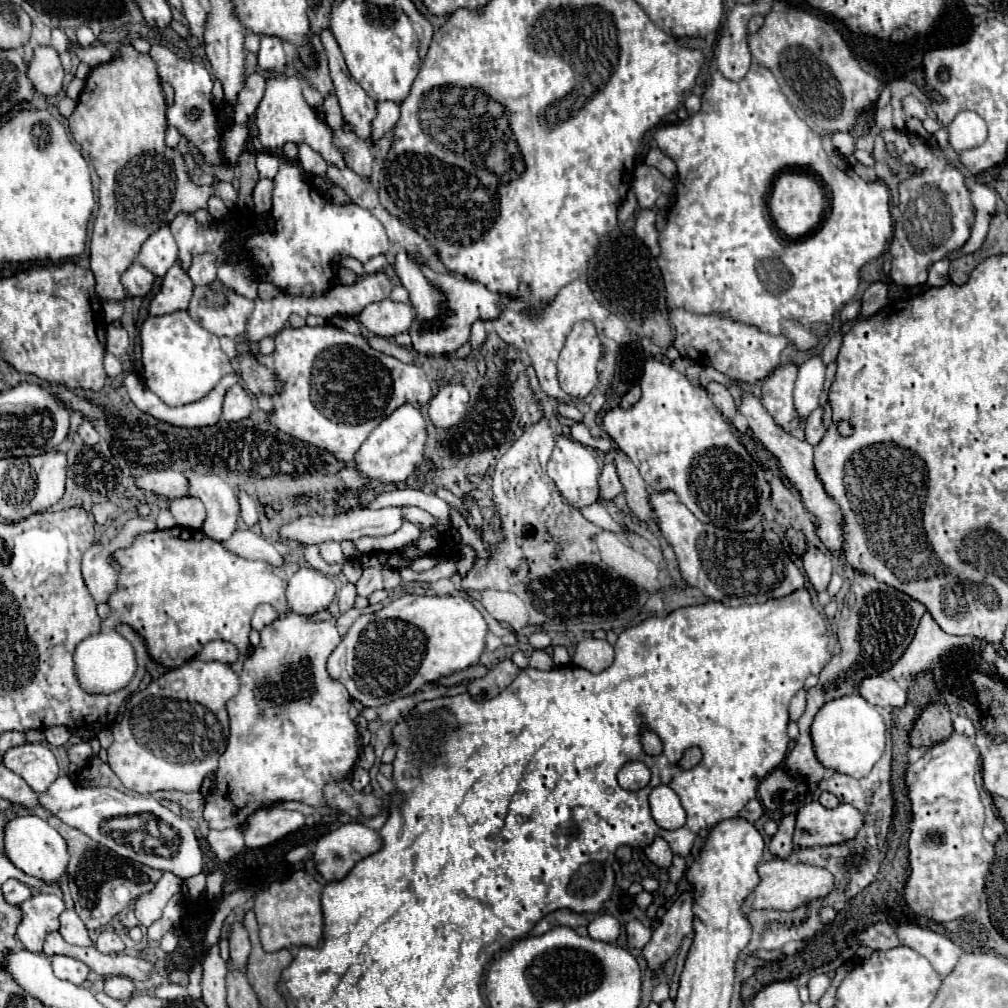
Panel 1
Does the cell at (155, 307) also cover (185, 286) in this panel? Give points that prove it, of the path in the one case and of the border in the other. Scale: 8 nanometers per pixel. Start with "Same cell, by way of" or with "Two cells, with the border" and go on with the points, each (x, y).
Same cell, by way of (158, 310)

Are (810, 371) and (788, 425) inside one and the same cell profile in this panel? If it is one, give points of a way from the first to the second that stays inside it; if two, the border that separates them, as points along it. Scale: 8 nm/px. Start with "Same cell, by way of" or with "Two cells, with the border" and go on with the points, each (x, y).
Two cells, with the border (798, 368), (797, 379), (795, 382), (793, 392), (793, 400), (794, 409), (796, 410), (798, 417), (801, 419), (801, 422)

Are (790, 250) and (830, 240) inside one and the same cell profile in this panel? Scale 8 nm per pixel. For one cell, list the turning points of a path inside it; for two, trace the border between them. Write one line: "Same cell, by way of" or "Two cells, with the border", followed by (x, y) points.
Same cell, by way of (831, 244)

